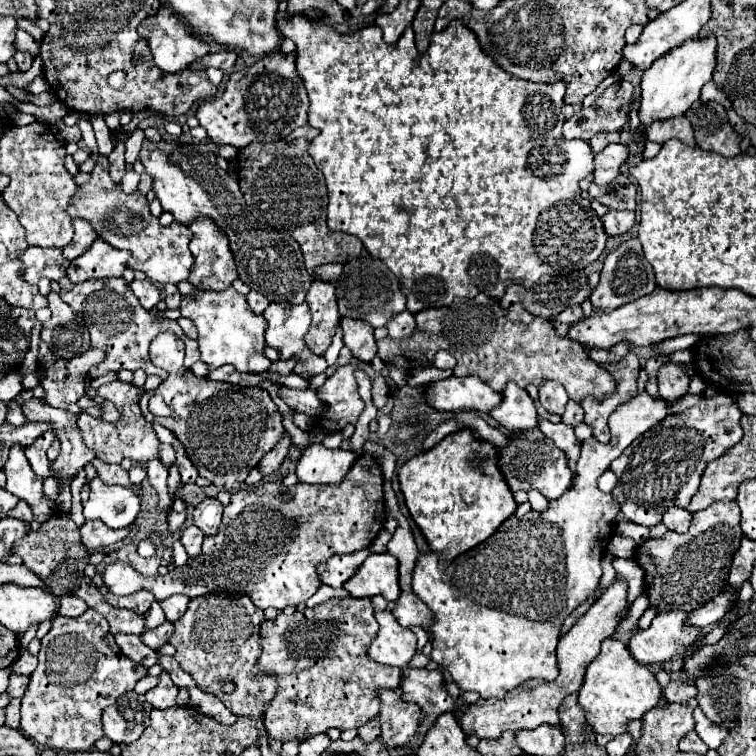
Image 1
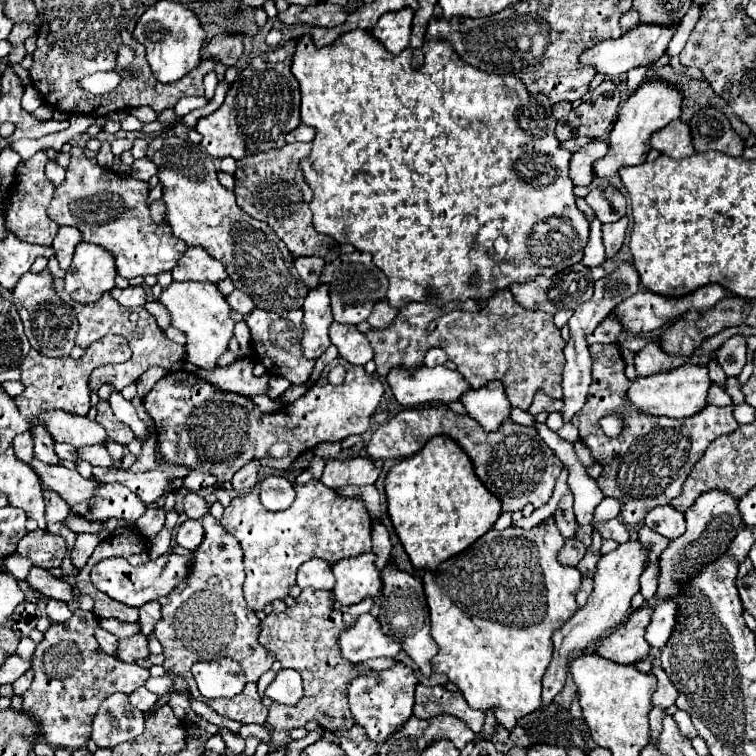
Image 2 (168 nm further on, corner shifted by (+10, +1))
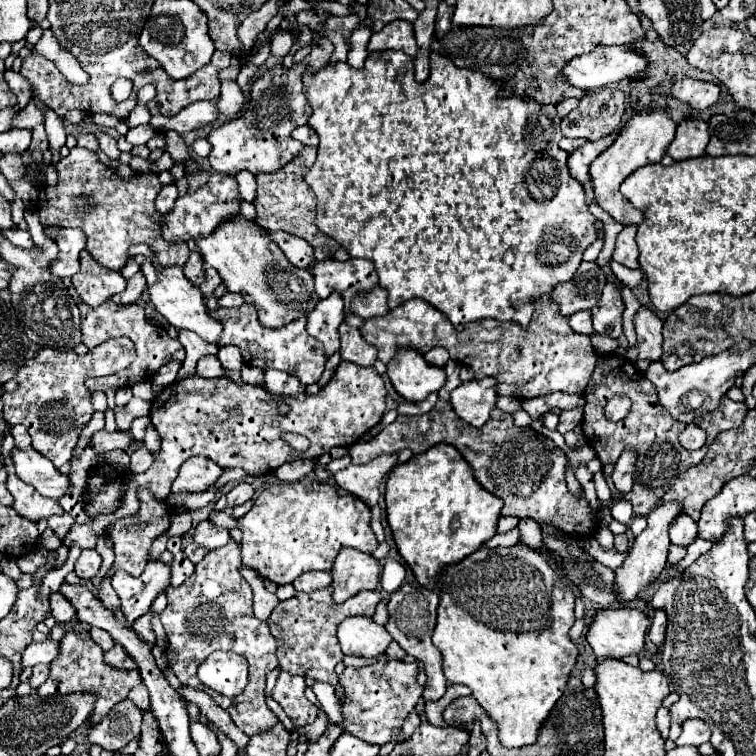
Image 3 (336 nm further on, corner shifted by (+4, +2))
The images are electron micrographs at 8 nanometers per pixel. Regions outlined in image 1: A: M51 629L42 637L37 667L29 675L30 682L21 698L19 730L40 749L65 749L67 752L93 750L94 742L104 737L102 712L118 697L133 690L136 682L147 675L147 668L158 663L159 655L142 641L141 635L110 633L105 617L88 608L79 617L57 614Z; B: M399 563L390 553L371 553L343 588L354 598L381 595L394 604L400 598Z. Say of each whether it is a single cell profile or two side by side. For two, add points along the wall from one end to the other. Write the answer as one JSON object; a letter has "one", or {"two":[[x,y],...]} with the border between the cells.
{"A":{"two":[[115,636],[114,640],[124,654],[147,667]]},"B":"one"}

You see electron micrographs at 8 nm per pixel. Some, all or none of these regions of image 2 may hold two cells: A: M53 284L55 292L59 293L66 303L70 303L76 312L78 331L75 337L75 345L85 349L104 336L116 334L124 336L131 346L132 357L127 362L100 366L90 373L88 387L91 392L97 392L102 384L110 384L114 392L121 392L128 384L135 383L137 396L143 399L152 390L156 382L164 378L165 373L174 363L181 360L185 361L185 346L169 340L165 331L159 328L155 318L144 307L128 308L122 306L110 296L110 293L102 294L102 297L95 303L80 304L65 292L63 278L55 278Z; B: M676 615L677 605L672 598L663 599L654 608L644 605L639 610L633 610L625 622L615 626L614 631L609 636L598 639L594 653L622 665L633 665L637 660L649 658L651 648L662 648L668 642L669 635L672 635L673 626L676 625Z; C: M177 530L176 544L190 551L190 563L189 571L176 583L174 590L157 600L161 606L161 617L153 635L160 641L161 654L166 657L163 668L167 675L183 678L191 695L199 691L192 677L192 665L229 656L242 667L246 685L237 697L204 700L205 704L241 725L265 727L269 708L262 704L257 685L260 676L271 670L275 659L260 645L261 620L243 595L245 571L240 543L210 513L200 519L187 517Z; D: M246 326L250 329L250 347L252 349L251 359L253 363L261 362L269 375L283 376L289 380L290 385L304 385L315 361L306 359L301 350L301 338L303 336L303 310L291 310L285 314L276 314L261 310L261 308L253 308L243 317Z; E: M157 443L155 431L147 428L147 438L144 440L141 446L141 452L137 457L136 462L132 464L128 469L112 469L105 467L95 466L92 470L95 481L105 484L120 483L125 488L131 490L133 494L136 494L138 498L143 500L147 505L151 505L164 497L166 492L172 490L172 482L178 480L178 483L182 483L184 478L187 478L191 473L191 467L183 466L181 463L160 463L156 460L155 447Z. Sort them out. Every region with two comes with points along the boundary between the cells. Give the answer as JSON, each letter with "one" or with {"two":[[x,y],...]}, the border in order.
{"A":{"two":[[166,371],[160,365],[151,366],[135,383]]},"B":{"two":[[653,608],[650,621],[643,633],[644,640],[651,647]]},"C":{"two":[[199,519],[204,535],[197,547],[190,553]]},"D":"one","E":"one"}

